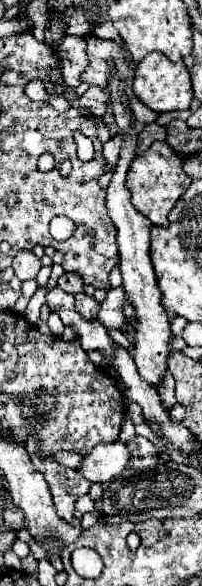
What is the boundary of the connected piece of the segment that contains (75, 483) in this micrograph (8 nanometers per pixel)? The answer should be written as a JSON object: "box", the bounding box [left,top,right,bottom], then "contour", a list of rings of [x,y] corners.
{"box":[31,457,91,521],"contour":[[[31,457],[31,459],[33,459],[35,469],[41,471],[43,477],[47,479],[47,483],[49,483],[53,503],[57,507],[57,515],[63,521],[71,521],[73,511],[75,511],[75,501],[81,495],[89,493],[91,483],[87,479],[83,479],[79,471],[61,467],[53,457],[41,457],[41,459]]]}

